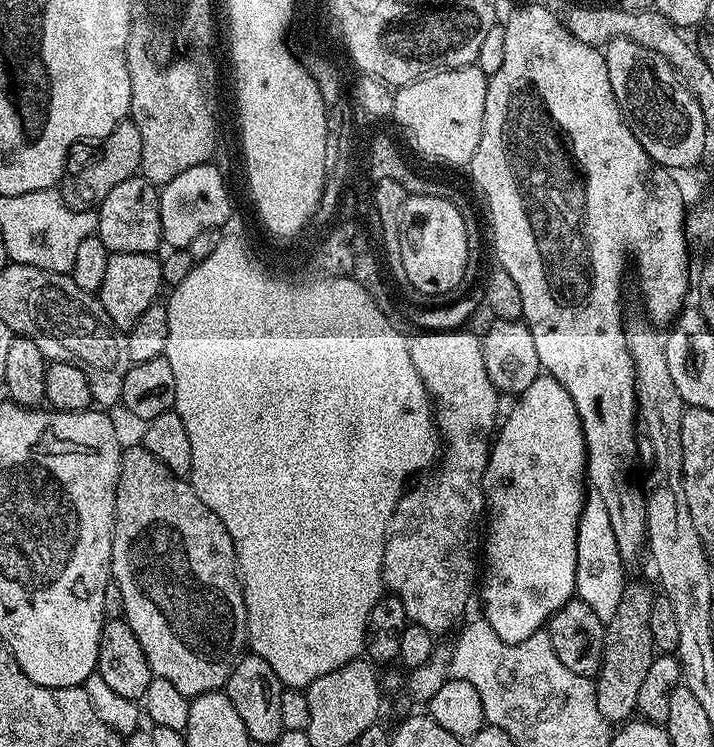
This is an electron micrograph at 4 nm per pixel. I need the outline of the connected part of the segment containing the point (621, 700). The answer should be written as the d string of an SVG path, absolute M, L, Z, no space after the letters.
M625 583L624 593L618 602L618 610L604 626L604 645L600 670L594 677L598 710L609 722L624 722L636 712L638 689L646 678L654 659L652 635L650 634L650 610L654 588L648 584Z

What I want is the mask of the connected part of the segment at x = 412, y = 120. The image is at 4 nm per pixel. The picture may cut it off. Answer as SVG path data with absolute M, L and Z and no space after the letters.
M475 66L430 72L395 89L391 119L404 127L408 144L420 156L440 164L471 165L482 138L488 77Z

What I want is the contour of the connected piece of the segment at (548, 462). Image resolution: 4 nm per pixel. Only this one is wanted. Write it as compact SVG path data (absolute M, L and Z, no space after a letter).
M541 374L525 392L519 393L516 405L508 417L503 417L498 431L490 444L488 465L484 471L484 498L486 501L486 535L482 540L482 587L478 596L484 599L483 619L488 620L491 629L498 634L506 644L520 643L541 631L548 620L567 600L573 599L576 590L576 532L580 529L584 508L584 488L586 492L586 449L584 446L584 431L578 418L578 410L566 394L566 390L557 380L547 374Z

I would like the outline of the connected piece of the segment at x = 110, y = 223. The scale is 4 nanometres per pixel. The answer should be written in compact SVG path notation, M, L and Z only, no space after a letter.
M139 174L126 178L126 182L118 182L118 186L114 186L114 190L110 190L110 194L106 194L106 198L99 203L96 226L99 238L109 253L155 253L155 248L161 247L164 239L157 185L151 184Z

